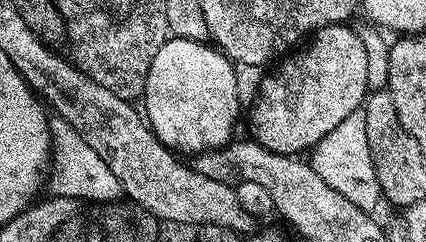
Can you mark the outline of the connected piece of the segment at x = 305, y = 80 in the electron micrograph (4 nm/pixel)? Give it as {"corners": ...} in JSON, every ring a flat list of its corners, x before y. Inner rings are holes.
{"corners":[[341,23,327,25,316,30,311,34,307,44,289,52,275,66,277,69,273,73,265,72,261,76,260,90,250,106,250,112,252,112,251,140,272,152,300,155,304,153,303,149,311,150,322,139,326,139,326,135,330,135,330,131,334,131,334,127,338,127,338,123,342,123,346,115,350,115,363,106,364,99,370,92,366,47,363,36,359,32,356,34,350,26,351,24]]}

